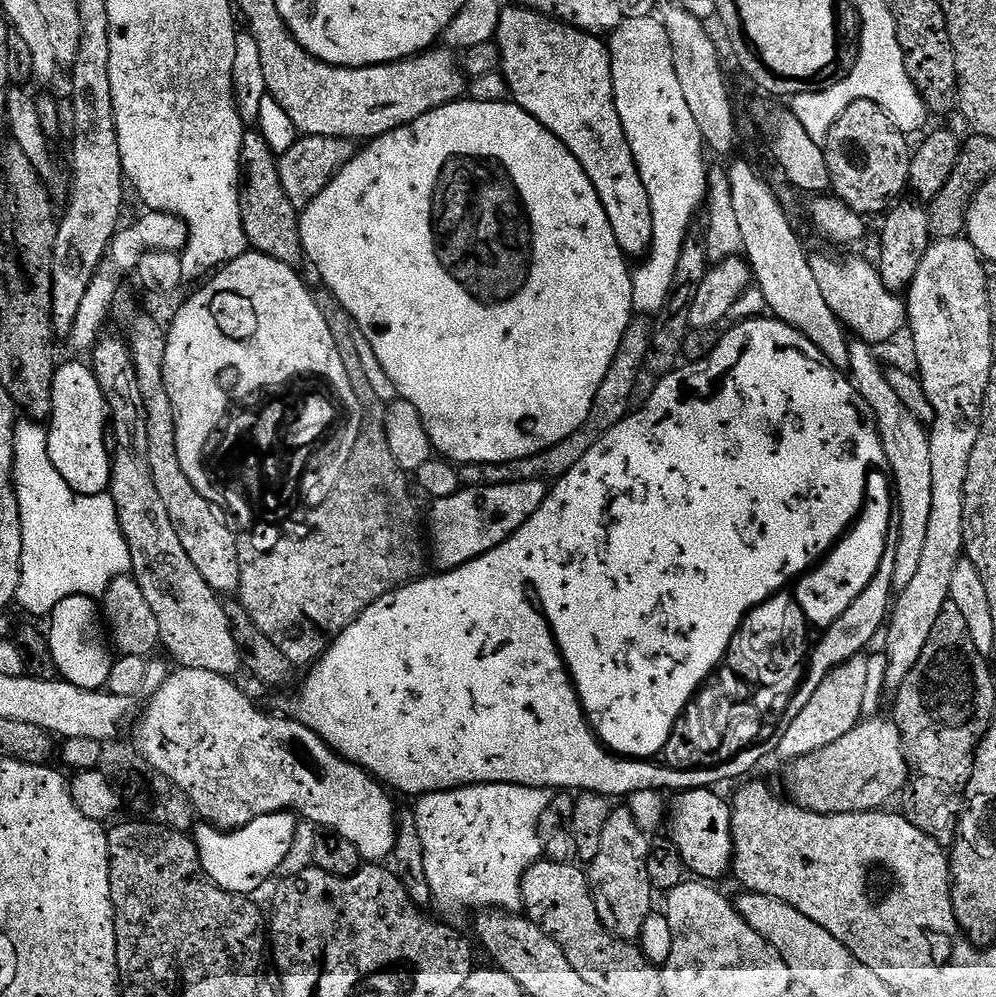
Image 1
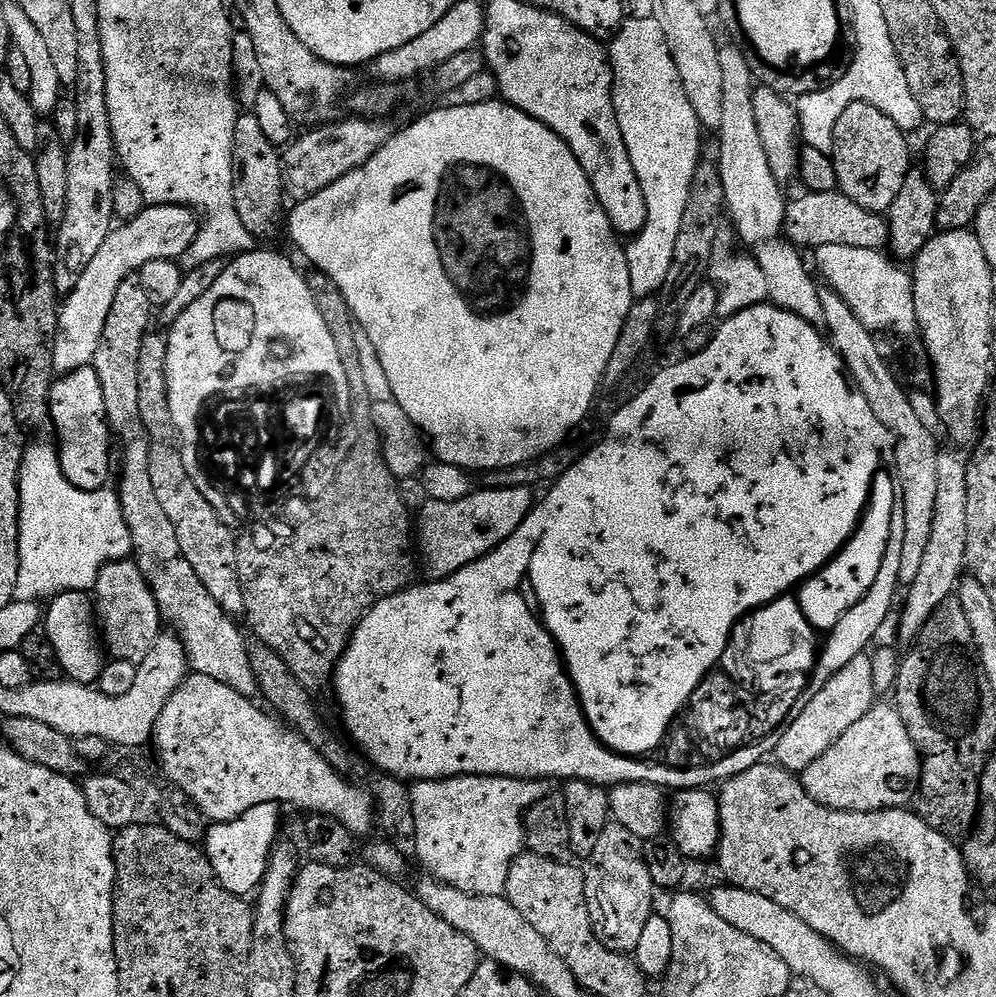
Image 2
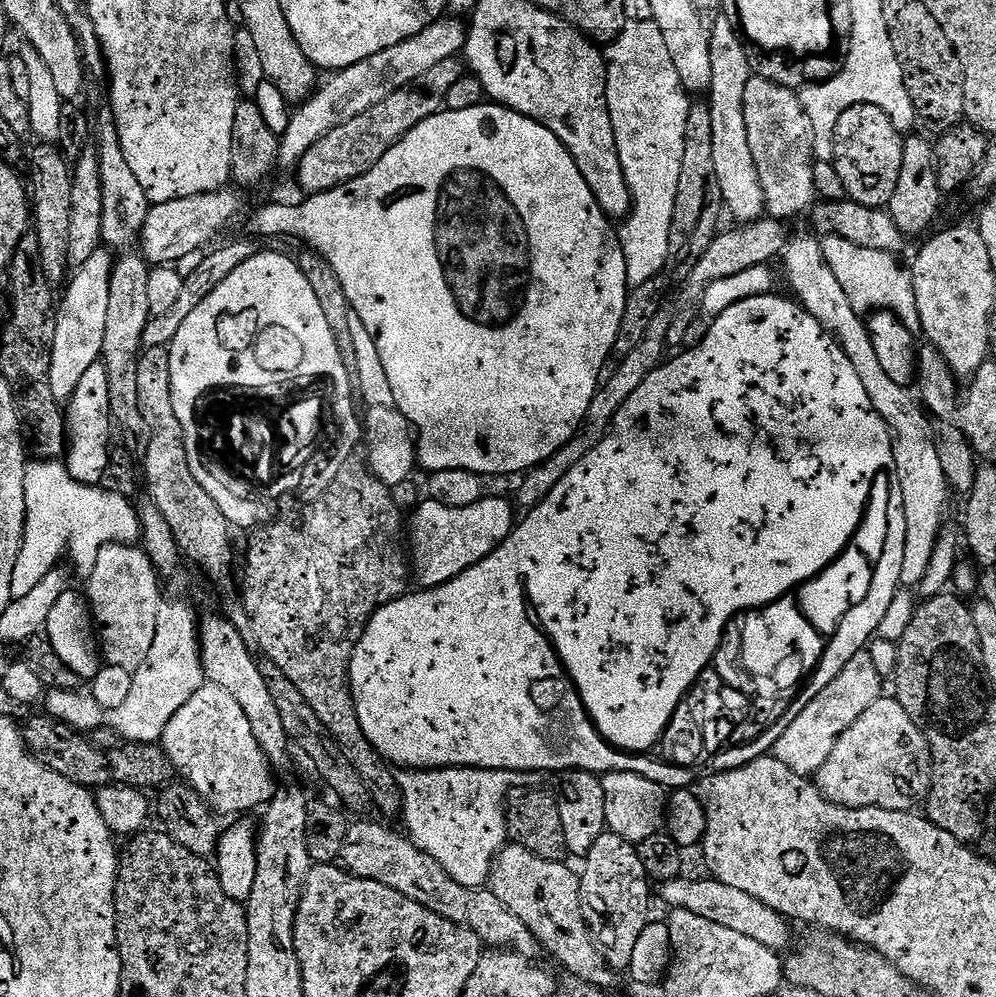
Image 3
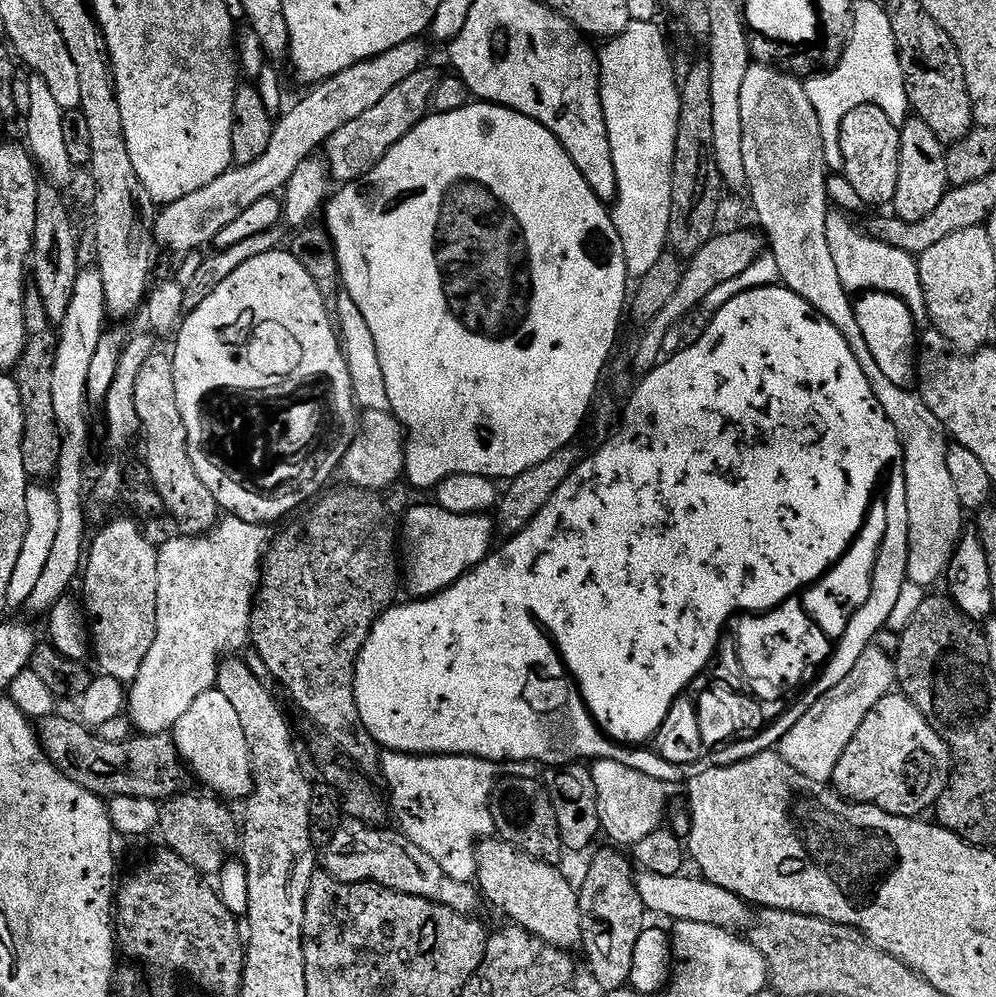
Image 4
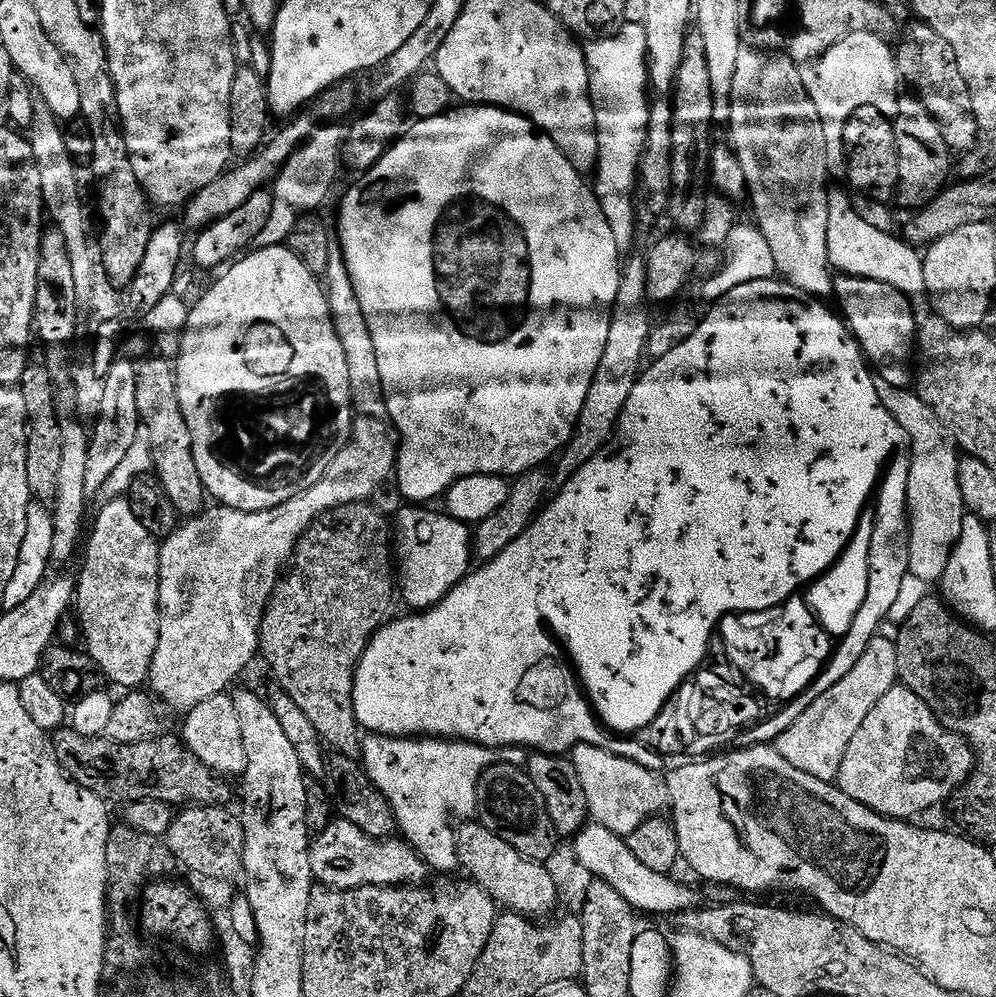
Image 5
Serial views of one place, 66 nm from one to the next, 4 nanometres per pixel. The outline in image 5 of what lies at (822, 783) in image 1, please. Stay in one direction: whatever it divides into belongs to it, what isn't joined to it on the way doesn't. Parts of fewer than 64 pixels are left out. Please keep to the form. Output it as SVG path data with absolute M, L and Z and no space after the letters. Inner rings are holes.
M897 686L891 688L882 698L878 698L878 706L866 714L866 722L846 749L846 758L842 758L842 770L838 787L849 798L862 806L872 808L881 816L891 816L894 820L916 818L919 812L928 812L940 803L951 801L958 789L968 781L974 771L974 753L967 740L958 734L946 730L937 718L914 694L914 690Z

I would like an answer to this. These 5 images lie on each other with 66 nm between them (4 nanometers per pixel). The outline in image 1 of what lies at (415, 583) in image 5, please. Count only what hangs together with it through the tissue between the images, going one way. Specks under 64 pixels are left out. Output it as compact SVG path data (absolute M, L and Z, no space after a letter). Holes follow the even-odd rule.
M523 480L509 484L489 482L461 487L459 492L450 494L450 498L435 501L431 505L432 513L426 516L426 536L430 541L431 559L432 556L436 559L437 569L460 568L466 562L494 550L494 546L506 542L506 538L517 532L526 522L526 518L530 518L530 514L534 514L534 510L542 506L542 502L548 497L548 490L549 485L543 480Z

